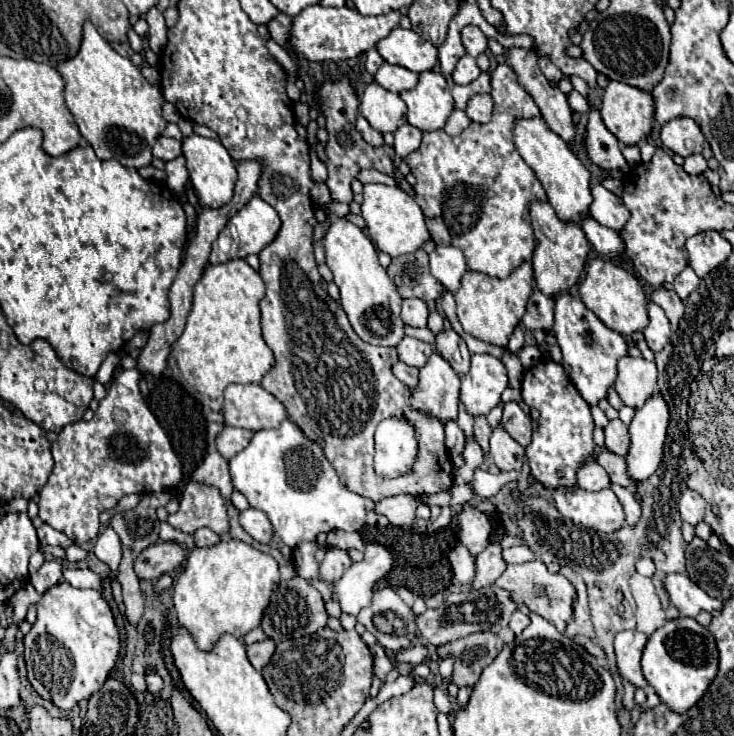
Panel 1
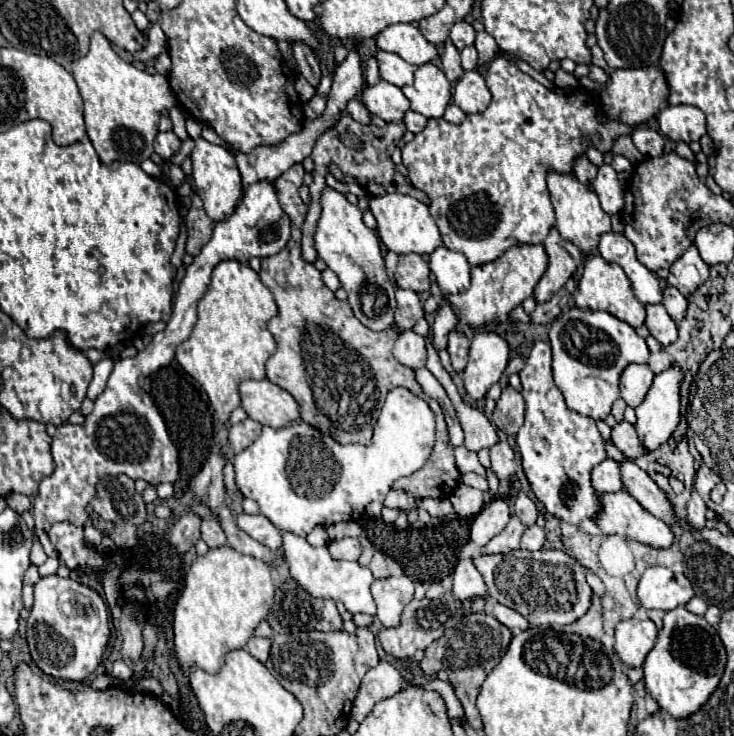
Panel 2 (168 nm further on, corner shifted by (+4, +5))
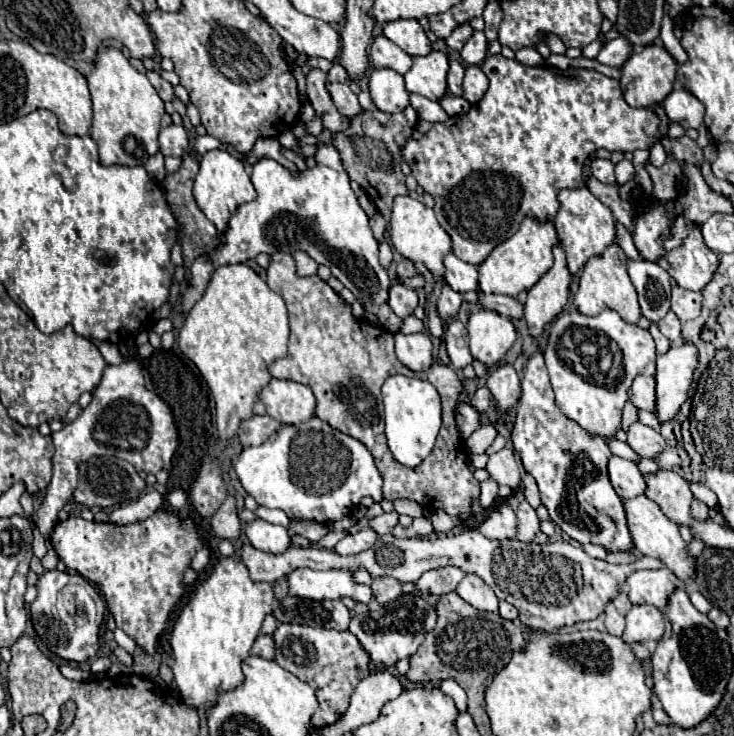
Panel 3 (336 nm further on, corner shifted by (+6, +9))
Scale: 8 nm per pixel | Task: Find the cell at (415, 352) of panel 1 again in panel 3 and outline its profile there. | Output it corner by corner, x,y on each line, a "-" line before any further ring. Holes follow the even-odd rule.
395,334
397,358
413,372
429,370
429,366
433,364
431,350
433,344
425,334

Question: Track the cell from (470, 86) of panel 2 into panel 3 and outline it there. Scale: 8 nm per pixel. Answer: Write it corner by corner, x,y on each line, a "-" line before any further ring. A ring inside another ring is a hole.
467,66
463,80
463,98
475,104
483,98
487,88
489,88
489,80
483,74
483,70
479,66

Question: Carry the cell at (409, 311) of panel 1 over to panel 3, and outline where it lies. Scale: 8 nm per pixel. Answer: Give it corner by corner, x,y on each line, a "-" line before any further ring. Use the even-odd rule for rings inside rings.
401,282
393,284
391,290
389,290
389,300
387,304
391,306
391,310
399,316
399,318
405,318
405,316
411,316
413,310
417,308
417,292

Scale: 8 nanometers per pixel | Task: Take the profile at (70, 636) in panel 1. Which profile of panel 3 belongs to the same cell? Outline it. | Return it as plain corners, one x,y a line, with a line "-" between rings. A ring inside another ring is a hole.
49,570
39,576
37,598
31,604
31,620
41,642
63,660
85,662
97,656
99,650
99,626
105,614
105,600
99,592
79,574
67,574

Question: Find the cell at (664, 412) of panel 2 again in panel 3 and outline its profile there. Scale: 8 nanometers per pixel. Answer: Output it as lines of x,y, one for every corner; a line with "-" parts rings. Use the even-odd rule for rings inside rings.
683,342
657,358
657,418
669,422
687,400
697,368
697,346

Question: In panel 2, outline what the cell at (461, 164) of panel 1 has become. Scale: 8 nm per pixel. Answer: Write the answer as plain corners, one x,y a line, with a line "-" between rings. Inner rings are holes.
505,56
493,58
485,72
485,82
493,96
485,112
467,114
459,126
443,118
431,118
425,130
403,148
403,166
409,172
411,184
429,196
429,212
441,232
443,246
465,254
471,266
493,262
511,246
541,244
555,224
555,212
545,184
547,170
573,172
573,160
587,150
587,138
605,154
619,134
631,134
633,130
621,122
597,122
599,100
595,96
585,90
547,90

